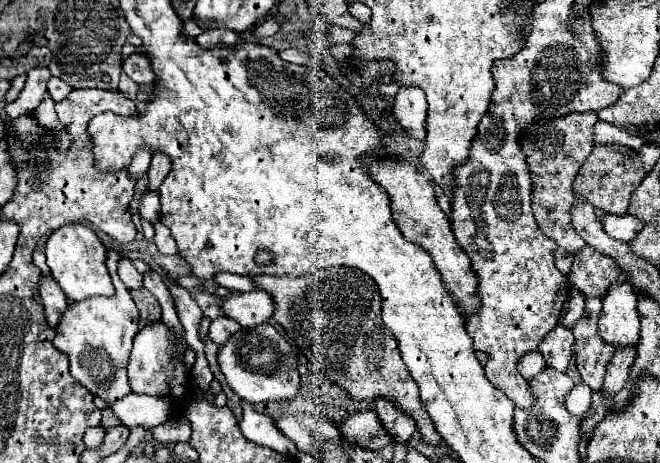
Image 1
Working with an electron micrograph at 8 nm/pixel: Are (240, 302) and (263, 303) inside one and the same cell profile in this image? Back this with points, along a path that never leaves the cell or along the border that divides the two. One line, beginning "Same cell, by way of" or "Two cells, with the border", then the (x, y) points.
Same cell, by way of (251, 301)

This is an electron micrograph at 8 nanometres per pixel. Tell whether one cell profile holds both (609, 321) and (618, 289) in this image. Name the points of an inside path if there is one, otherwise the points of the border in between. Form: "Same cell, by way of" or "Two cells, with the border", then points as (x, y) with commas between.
Same cell, by way of (611, 305)

